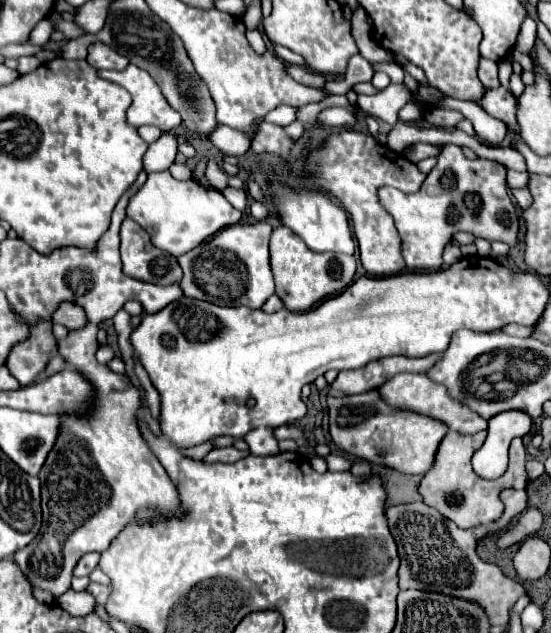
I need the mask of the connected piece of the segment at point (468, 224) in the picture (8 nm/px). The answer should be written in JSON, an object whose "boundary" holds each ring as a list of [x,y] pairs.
{"boundary":[[[458,145],[442,147],[436,167],[426,175],[418,193],[406,195],[398,189],[384,186],[378,189],[378,199],[380,199],[380,205],[392,215],[396,229],[402,237],[404,261],[406,261],[408,271],[420,271],[420,273],[438,271],[442,267],[442,253],[446,245],[452,243],[452,237],[458,231],[474,233],[476,237],[482,237],[488,241],[504,241],[510,247],[516,243],[516,237],[518,237],[518,215],[508,197],[506,167],[488,159],[474,159],[474,161],[466,159]]]}

